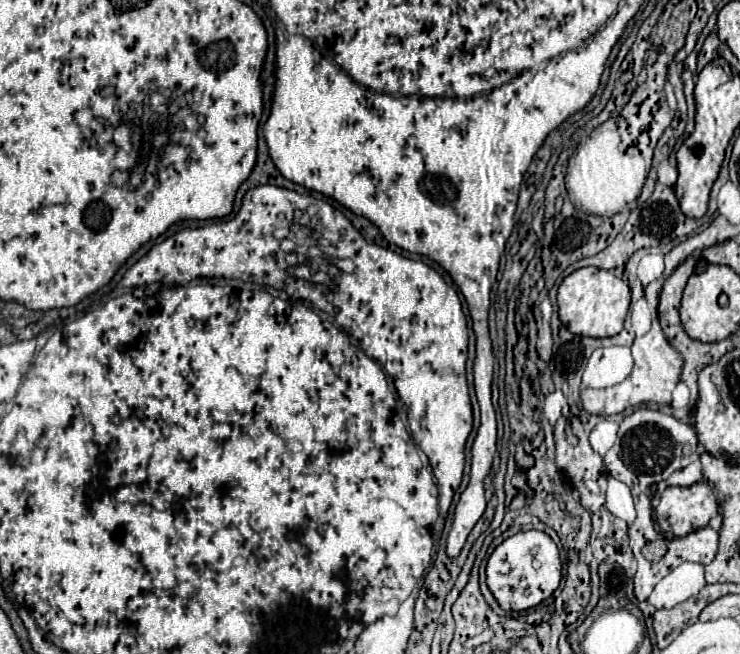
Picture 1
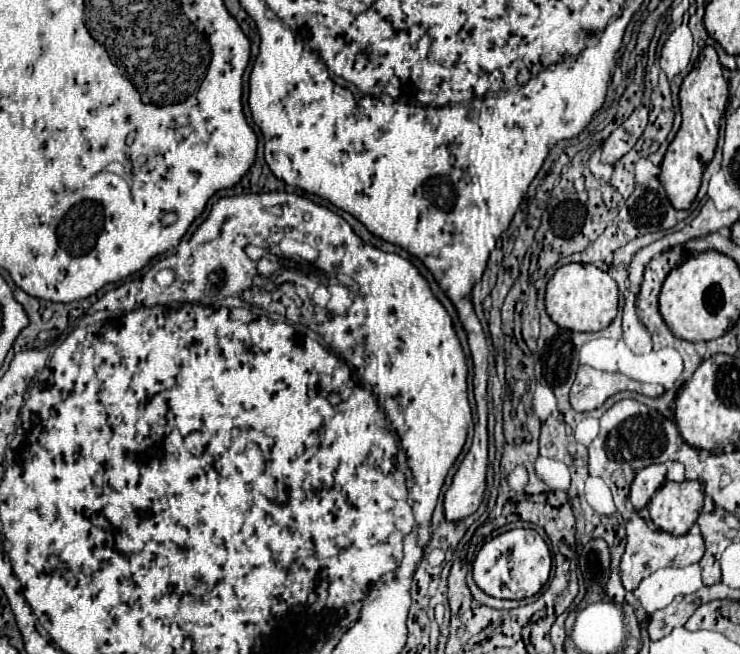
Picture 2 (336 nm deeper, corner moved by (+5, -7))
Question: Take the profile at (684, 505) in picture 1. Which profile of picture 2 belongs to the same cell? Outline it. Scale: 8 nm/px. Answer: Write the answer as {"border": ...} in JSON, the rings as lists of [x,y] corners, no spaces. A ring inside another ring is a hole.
{"border":[[[666,481],[652,497],[648,509],[652,523],[666,533],[686,535],[696,523],[704,503],[700,481]]]}

